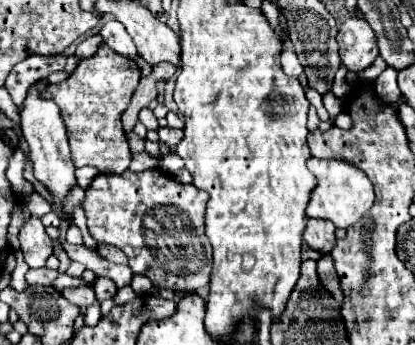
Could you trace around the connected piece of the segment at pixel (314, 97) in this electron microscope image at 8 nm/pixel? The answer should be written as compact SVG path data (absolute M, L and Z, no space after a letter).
M314 89L307 90L305 94L310 104L315 107L319 119L321 119L321 121L329 121L331 117L329 117L329 113L325 111L321 95Z

